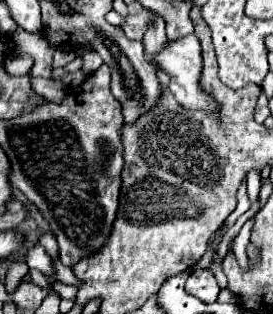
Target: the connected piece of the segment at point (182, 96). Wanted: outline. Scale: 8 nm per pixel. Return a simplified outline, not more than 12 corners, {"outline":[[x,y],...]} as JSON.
{"outline":[[195,35],[169,41],[157,65],[169,89],[191,111],[219,117],[201,87],[203,57]]}

